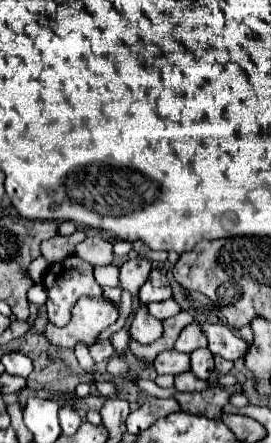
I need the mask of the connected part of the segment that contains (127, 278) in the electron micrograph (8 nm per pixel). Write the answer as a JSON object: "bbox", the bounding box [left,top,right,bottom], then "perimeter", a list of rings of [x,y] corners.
{"bbox":[120,257,152,295],"perimeter":[[[130,257],[120,267],[120,287],[130,291],[132,295],[138,293],[138,289],[146,283],[148,275],[152,271],[152,263],[144,257]]]}

